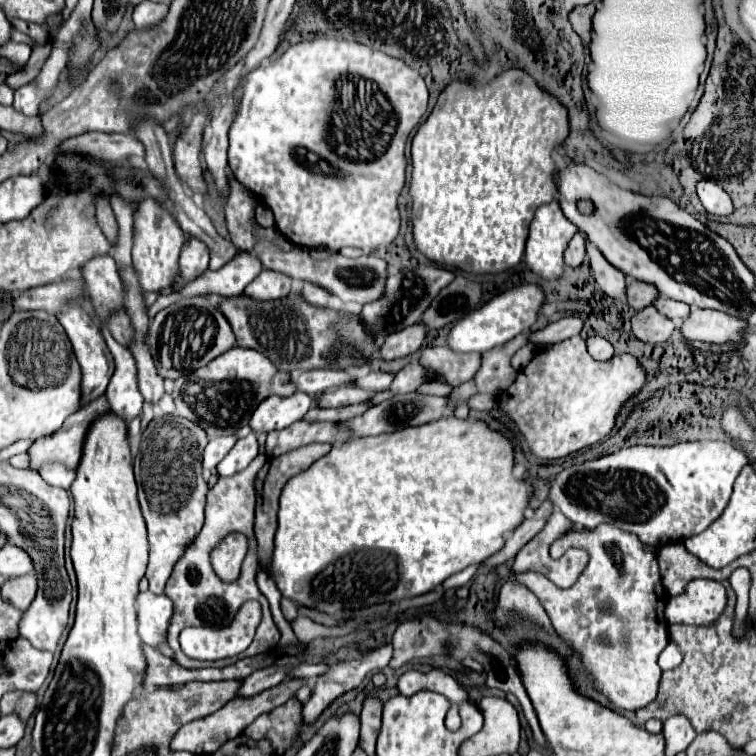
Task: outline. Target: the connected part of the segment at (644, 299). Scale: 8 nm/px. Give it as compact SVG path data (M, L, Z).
M635 280L627 286L627 298L629 298L629 306L633 306L635 310L643 310L645 306L653 304L655 298L659 298L659 290L651 284Z

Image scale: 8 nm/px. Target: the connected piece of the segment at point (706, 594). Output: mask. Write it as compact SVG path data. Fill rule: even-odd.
M689 580L679 596L669 598L665 618L671 624L707 626L727 604L725 588L717 580Z

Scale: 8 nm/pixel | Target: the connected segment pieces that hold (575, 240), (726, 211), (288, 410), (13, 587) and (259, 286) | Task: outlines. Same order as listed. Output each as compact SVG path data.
M577 232L571 238L571 242L569 242L567 250L565 250L565 264L567 266L579 266L585 260L585 254L587 254L587 250L585 250L585 238Z
M701 180L699 186L697 186L697 196L701 200L701 204L705 206L705 210L711 214L711 216L729 216L733 214L733 202L729 198L729 194L717 186L715 182L711 180Z
M297 392L289 398L271 396L263 400L257 410L253 412L249 426L255 432L271 432L271 430L283 430L291 426L293 422L301 420L305 412L311 408L311 398L305 392Z
M35 574L11 578L1 588L3 600L13 604L19 610L27 610L31 606L31 600L35 598L35 594L37 594L37 578L35 578Z
M263 270L243 292L243 296L249 296L259 302L271 302L285 298L291 292L291 278L285 274L273 272L273 270Z

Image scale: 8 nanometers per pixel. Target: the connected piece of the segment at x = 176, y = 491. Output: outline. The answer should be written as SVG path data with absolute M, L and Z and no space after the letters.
M163 416L153 420L141 434L133 468L139 484L137 498L149 534L149 566L145 576L153 594L165 594L165 584L175 562L203 526L207 482L201 476L201 456L205 444L205 432L195 422L179 416Z

